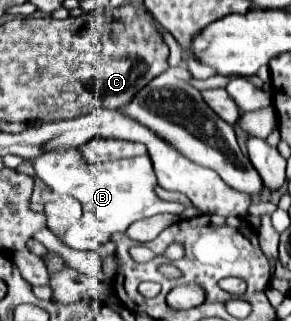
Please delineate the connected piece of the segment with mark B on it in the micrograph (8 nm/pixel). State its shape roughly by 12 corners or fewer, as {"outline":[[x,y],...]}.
{"outline":[[80,149],[30,161],[84,217],[64,243],[98,253],[114,233],[186,205],[154,193],[148,155],[94,165]]}

